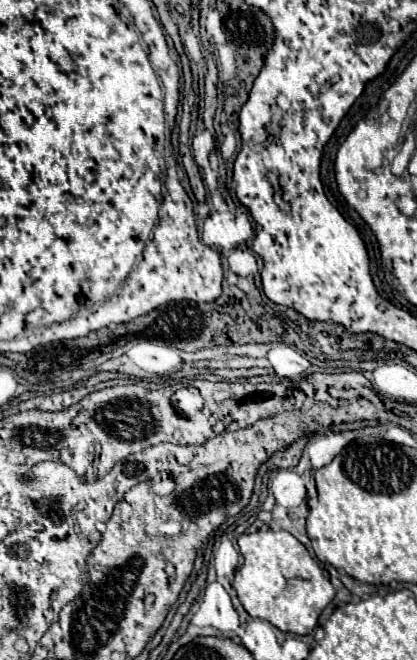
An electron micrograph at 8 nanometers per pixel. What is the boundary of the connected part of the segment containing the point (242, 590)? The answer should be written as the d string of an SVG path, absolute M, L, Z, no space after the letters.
M270 529L244 533L240 535L238 545L244 563L236 571L232 587L236 589L248 615L270 621L280 631L308 635L316 627L322 609L334 599L336 593L308 549L288 531Z

